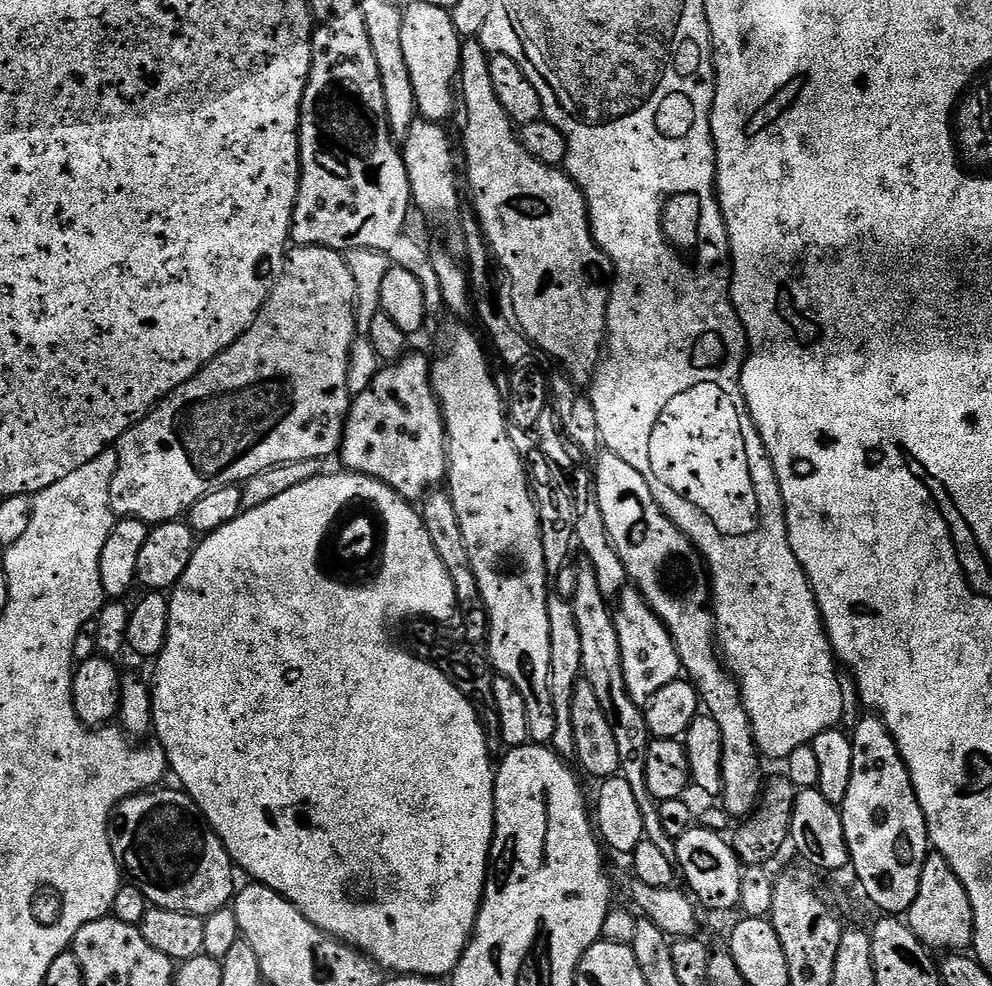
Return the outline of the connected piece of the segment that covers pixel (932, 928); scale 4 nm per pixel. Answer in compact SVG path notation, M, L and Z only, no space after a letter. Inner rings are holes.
M929 855L924 864L918 898L908 907L906 923L929 950L941 948L944 954L960 954L972 948L972 936L976 932L972 903L958 874L954 874L941 856Z

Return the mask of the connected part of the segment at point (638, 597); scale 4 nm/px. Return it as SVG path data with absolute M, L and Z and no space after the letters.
M635 586L624 588L618 597L618 603L620 605L615 605L614 617L618 642L621 644L621 662L622 670L625 672L626 686L630 698L640 709L645 709L650 702L650 698L654 698L654 694L658 694L658 690L662 690L662 686L670 686L670 682L681 679L682 669L678 658L678 650L674 646L671 634L666 630L666 626L660 621L658 614L644 600L644 595L641 594L639 588Z

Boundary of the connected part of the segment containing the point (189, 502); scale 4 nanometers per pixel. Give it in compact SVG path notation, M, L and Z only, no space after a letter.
M293 247L286 256L284 275L280 277L272 293L268 295L268 301L256 315L256 321L226 351L217 354L201 372L194 374L194 378L178 386L169 396L165 396L144 419L139 420L131 430L120 437L114 448L118 454L118 470L110 486L110 506L113 517L140 520L149 526L168 524L171 520L179 520L191 512L198 498L219 488L243 485L245 480L254 478L254 474L262 474L262 470L270 470L279 464L302 462L306 458L337 455L340 443L344 441L344 427L354 399L353 389L348 389L348 367L352 364L352 343L356 339L358 339L358 333L354 274L350 274L350 266L346 266L343 255L332 248Z

